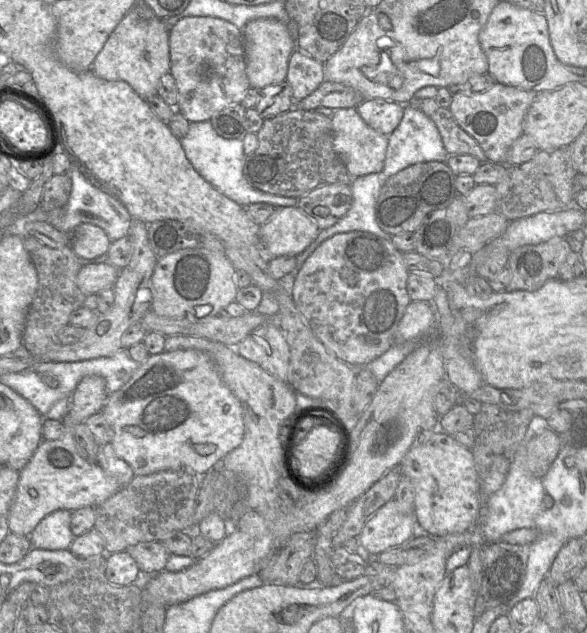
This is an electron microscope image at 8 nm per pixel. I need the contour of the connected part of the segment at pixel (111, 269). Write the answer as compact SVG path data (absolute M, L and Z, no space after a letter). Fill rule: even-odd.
M110 263L90 264L81 267L77 275L77 286L86 295L98 294L100 291L113 288L120 269Z

